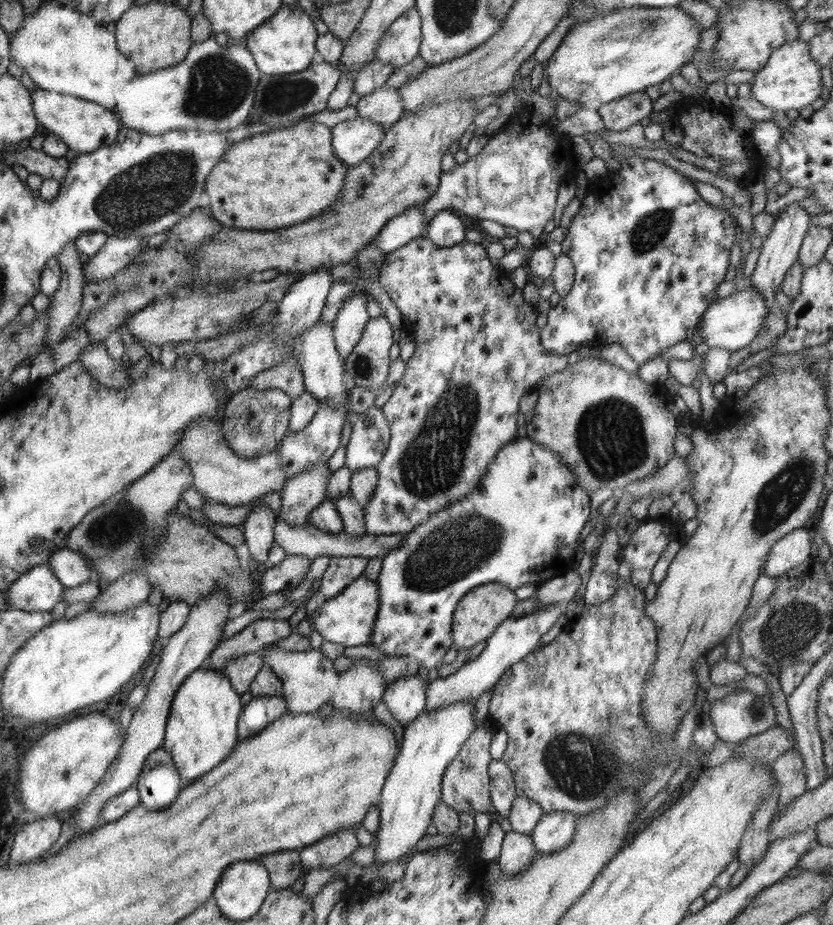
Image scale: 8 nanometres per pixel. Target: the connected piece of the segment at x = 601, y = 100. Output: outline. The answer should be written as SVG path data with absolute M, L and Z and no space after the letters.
M678 6L666 8L632 7L621 8L610 12L606 11L605 13L594 15L594 20L588 20L588 22L574 25L574 28L571 28L566 36L564 36L562 43L558 46L556 52L552 54L552 57L549 60L546 60L546 62L539 64L537 69L544 77L548 77L548 84L552 87L552 91L558 94L558 98L568 99L568 101L572 100L572 103L580 102L582 107L598 110L601 105L619 100L631 93L646 92L646 89L649 86L655 86L665 82L665 80L670 80L671 76L678 73L682 67L695 61L696 52L698 52L698 46L700 46L700 38L702 38L702 32L704 31L700 29L700 25Z

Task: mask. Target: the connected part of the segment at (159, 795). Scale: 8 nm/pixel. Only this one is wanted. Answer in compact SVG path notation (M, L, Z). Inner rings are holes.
M158 747L146 759L145 768L137 782L135 788L141 797L141 804L155 811L169 807L182 789L180 773L171 754L163 747Z

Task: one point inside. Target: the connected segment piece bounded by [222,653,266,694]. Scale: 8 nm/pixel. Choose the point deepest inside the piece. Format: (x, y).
(242, 670)

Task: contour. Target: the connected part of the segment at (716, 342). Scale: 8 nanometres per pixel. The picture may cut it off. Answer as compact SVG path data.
M750 287L746 291L736 291L724 298L717 297L715 302L710 304L699 322L700 336L708 344L708 348L722 347L724 350L735 351L748 346L758 336L767 315L766 300L762 298L757 288Z

